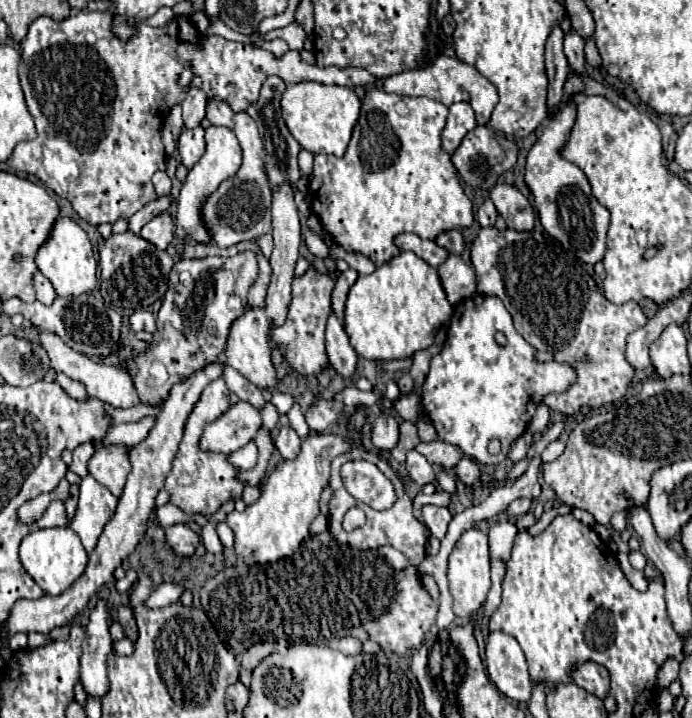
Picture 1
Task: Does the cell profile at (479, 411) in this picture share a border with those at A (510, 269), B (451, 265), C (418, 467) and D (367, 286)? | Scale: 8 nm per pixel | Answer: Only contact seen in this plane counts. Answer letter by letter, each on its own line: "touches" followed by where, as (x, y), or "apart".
A: touches (511, 318)
B: touches (465, 298)
C: apart
D: touches (451, 315)

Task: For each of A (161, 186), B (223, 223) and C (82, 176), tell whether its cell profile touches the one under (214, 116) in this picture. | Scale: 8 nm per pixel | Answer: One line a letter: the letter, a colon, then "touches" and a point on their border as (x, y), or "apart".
A: apart
B: touches (232, 119)
C: touches (225, 100)

